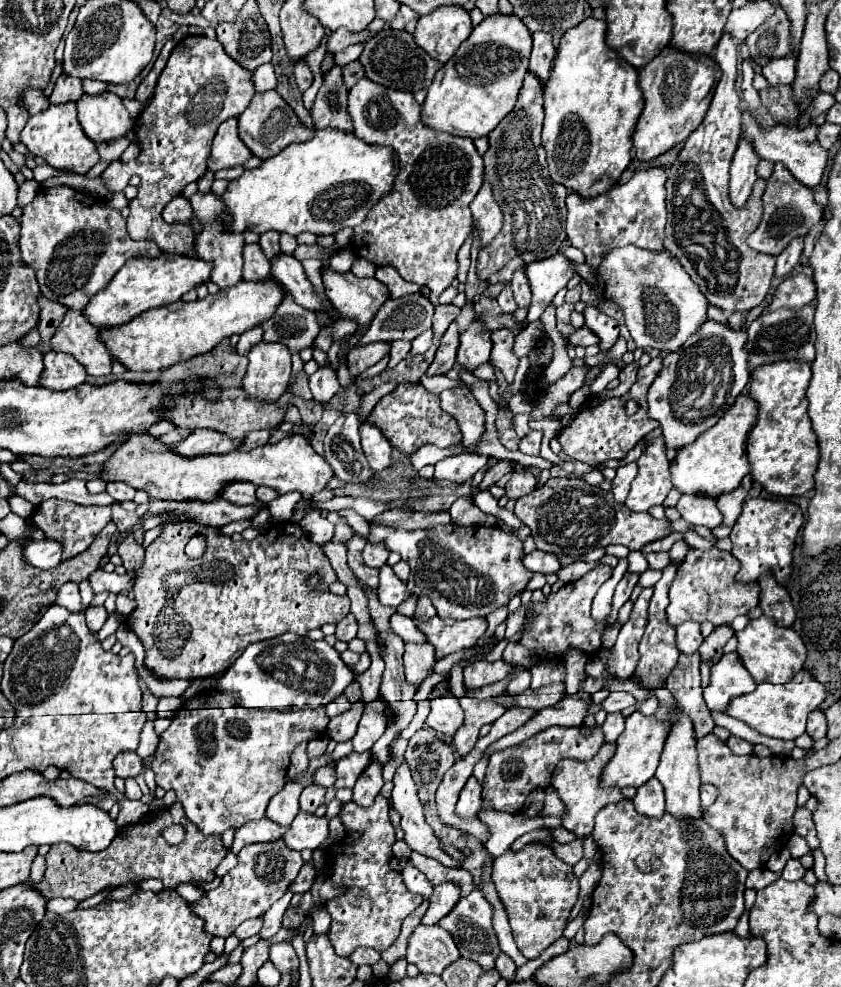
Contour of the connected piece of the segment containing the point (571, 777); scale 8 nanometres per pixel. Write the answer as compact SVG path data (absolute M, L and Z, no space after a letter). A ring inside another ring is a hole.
M608 742L604 744L598 754L588 760L588 762L578 762L578 760L560 760L554 774L552 774L552 786L558 790L562 802L566 804L566 818L562 820L562 826L574 834L578 834L580 838L590 834L592 828L594 828L594 816L600 808L604 808L606 804L610 802L620 802L624 796L620 794L618 788L604 788L602 786L602 772L604 772L604 766L610 762L610 758L614 756L616 752L616 744L614 742Z

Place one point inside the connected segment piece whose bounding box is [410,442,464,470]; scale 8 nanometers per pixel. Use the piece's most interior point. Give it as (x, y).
(427, 454)

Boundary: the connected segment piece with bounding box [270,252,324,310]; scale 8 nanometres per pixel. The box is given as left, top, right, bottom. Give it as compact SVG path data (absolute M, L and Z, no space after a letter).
M278 252L270 262L272 262L272 276L286 286L286 290L300 306L308 310L324 310L320 298L316 296L310 280L304 274L300 260L296 260L292 254Z

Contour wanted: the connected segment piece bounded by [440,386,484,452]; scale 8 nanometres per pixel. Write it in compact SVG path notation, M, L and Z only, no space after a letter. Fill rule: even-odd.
M456 386L454 390L444 390L440 394L442 410L448 412L462 430L462 442L466 450L474 452L482 432L484 432L484 410L476 402L476 398L464 386Z

